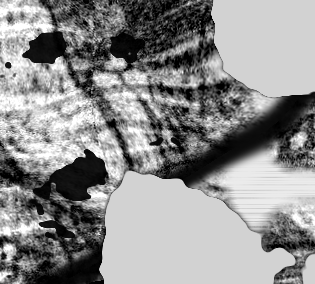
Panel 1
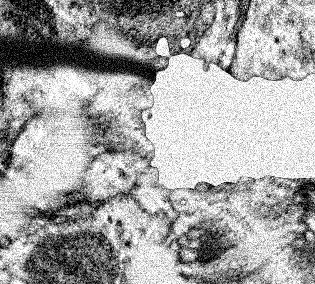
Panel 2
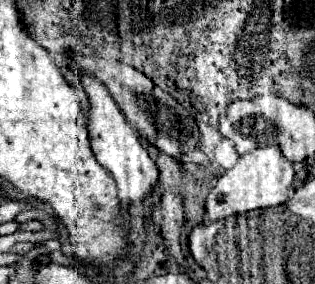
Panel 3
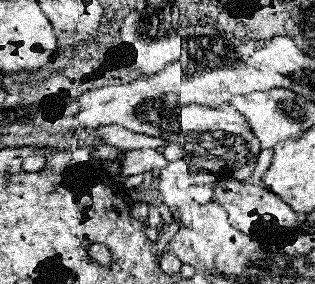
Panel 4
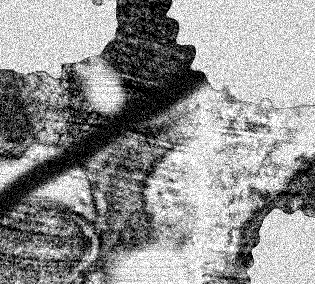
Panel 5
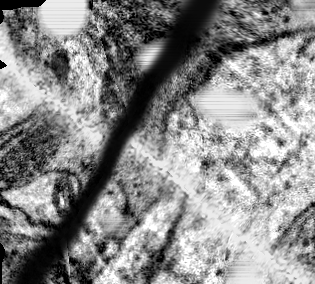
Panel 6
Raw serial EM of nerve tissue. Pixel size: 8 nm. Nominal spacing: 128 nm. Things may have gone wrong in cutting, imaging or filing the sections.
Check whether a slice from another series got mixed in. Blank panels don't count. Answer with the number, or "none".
none

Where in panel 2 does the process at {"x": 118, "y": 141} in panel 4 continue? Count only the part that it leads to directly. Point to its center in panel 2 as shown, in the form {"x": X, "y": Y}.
{"x": 152, "y": 199}

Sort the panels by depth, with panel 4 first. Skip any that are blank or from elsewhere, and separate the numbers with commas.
4, 2, 1, 3, 5, 6

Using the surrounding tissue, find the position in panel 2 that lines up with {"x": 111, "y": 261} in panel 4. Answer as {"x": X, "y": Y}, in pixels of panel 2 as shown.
{"x": 231, "y": 268}

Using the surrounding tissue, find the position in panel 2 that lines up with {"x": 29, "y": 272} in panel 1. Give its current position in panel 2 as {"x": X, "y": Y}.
{"x": 292, "y": 197}

